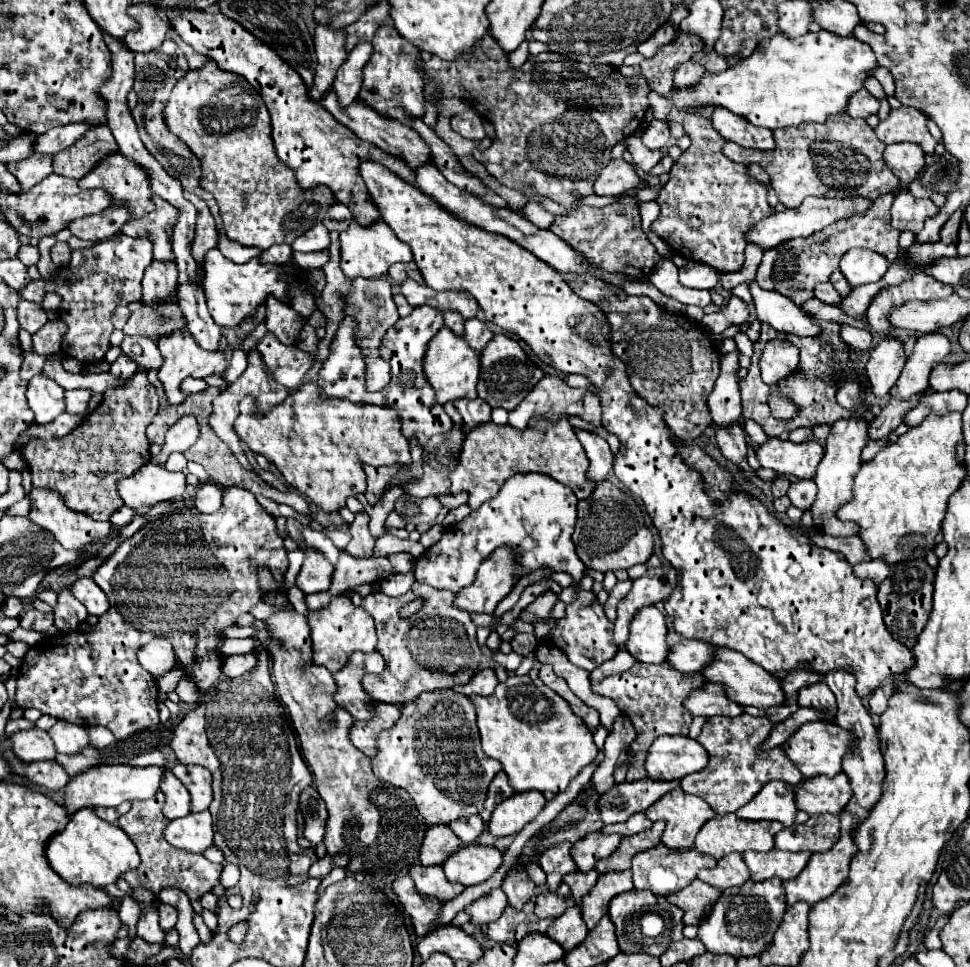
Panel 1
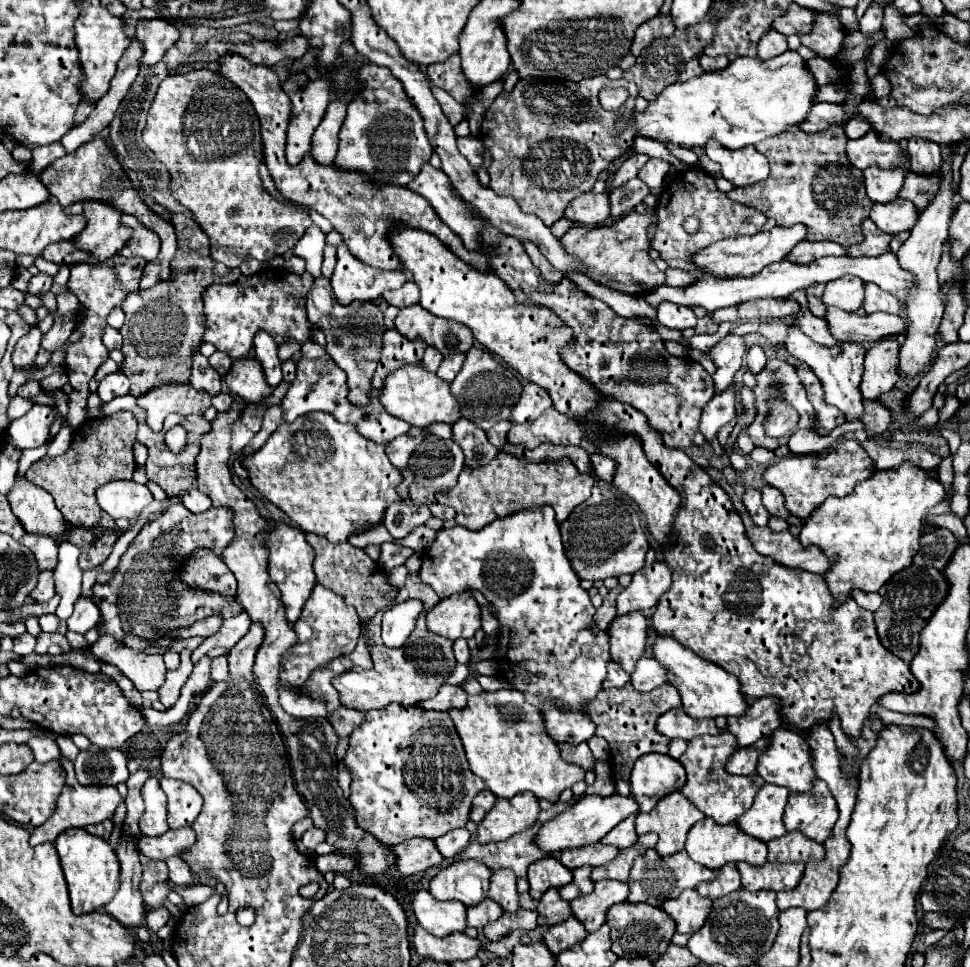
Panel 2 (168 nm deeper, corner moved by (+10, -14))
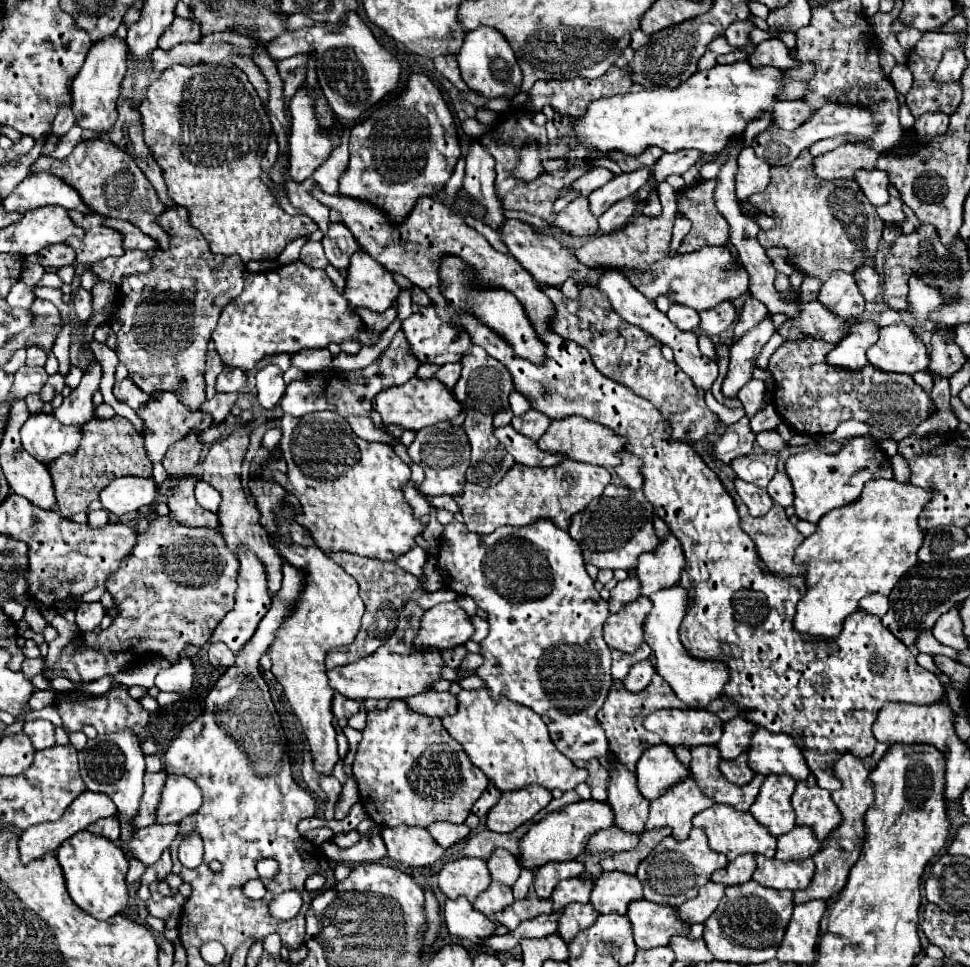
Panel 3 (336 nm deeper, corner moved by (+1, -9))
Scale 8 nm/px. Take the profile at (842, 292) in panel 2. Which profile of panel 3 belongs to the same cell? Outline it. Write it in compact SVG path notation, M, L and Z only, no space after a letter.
M834 271L830 279L824 281L824 285L820 287L818 301L842 317L860 317L866 305L854 279L854 273L846 271Z

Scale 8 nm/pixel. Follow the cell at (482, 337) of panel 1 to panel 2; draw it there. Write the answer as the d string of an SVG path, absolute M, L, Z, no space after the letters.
M457 352L457 354L453 354L453 356L447 356L447 358L441 362L441 366L439 366L439 370L437 370L437 376L439 376L441 380L445 380L445 382L451 382L451 380L459 374L463 360L465 360L465 354L461 354L461 352Z

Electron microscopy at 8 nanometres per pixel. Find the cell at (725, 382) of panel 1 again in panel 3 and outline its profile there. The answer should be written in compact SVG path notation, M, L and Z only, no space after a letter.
M750 297L746 301L746 305L742 307L742 313L740 313L740 317L738 317L736 325L734 325L734 339L732 339L732 343L740 341L740 337L746 335L748 331L752 331L766 315L768 315L766 305L764 303L758 303L756 299Z

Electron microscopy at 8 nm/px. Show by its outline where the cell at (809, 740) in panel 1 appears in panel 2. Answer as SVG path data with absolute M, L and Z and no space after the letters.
M777 728L777 732L771 734L769 738L769 746L765 748L765 752L761 752L761 756L757 758L757 770L755 770L765 782L775 784L775 786L783 786L791 792L809 792L813 788L813 780L815 780L815 772L811 766L811 750L805 744L803 736L797 732L789 732L787 728Z

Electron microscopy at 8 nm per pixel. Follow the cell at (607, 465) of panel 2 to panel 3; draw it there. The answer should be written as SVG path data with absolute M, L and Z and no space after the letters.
M622 451L622 453L618 453L618 457L620 457L620 467L616 465L614 467L614 473L620 477L620 481L624 483L624 485L630 485L632 489L640 489L642 487L642 475L640 475L640 465L642 463L638 463L638 459L634 459L630 453L626 453L626 451Z

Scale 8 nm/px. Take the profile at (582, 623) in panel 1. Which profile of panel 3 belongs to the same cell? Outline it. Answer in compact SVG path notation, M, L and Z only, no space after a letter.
M538 519L526 527L498 527L498 531L490 533L490 535L476 535L472 531L466 529L464 523L458 523L458 521L452 521L444 527L444 533L442 533L442 539L440 539L440 545L438 545L440 553L438 553L438 571L444 579L444 585L456 593L464 593L464 595L470 595L476 599L476 603L480 605L480 609L486 609L488 615L490 615L490 633L488 637L480 643L480 653L484 657L484 665L476 671L490 695L494 695L494 699L498 699L498 695L506 695L508 699L520 703L520 705L526 705L530 709L534 709L542 719L544 723L548 725L548 731L550 731L550 739L554 741L554 745L558 747L558 751L562 751L566 757L570 757L572 761L576 759L600 759L602 755L608 753L608 741L606 741L606 735L598 723L598 717L596 713L602 709L602 703L612 687L612 677L610 677L610 647L606 645L604 641L604 635L602 635L602 627L606 623L606 617L610 615L608 613L608 603L600 597L600 593L594 589L594 581L590 579L590 575L586 573L586 565L584 565L584 559L582 559L582 551L578 547L578 543L568 535L568 531L564 529L558 529L556 523L552 519Z

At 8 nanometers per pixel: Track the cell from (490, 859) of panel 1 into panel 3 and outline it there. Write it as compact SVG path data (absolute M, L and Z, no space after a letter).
M462 857L450 861L438 873L438 887L444 895L450 899L464 895L470 903L474 903L476 897L490 887L490 883L492 877L488 865L478 857Z

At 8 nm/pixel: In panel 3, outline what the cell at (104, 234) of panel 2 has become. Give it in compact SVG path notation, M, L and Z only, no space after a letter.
M68 211L68 215L74 223L80 223L80 227L84 227L86 231L82 239L66 241L70 247L74 247L80 265L92 265L106 257L118 257L124 253L122 247L124 237L120 231L104 225L106 217L80 211Z

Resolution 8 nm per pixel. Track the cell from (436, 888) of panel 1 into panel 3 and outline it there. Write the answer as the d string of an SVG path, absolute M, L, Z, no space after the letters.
M466 897L446 899L444 923L452 935L462 937L470 943L480 943L494 931L494 923L486 915L476 911Z

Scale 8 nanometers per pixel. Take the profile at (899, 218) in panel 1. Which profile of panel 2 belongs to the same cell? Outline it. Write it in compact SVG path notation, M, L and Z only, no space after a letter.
M893 200L889 204L875 204L871 208L869 218L889 234L899 234L905 230L911 230L913 224L917 222L919 214L915 212L915 206L909 200Z

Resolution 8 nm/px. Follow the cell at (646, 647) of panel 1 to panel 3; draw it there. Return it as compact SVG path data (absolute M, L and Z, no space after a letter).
M638 597L634 603L628 603L622 611L610 615L604 627L604 639L610 649L632 655L644 643L644 619L652 609L652 601Z

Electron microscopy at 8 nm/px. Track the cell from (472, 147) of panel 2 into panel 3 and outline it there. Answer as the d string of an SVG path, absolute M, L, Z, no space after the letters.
M470 141L466 151L466 179L464 189L466 195L472 197L476 203L486 207L486 225L492 229L498 229L504 221L502 205L496 197L496 171L494 171L494 157L488 153L488 149L480 141Z

